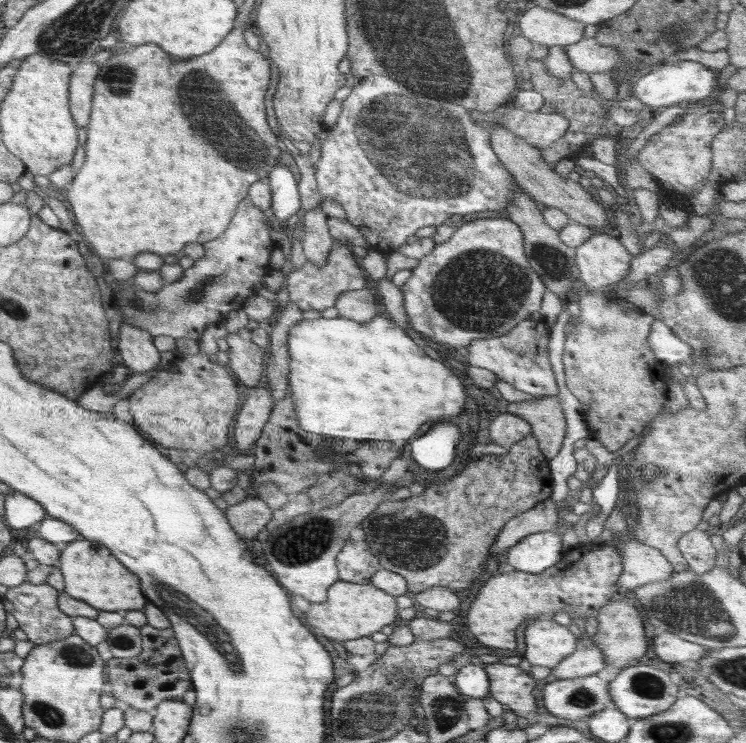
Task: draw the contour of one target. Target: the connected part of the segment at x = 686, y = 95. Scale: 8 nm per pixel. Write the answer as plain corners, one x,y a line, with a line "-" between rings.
676,60
674,63
664,62
657,69
647,70
645,74
631,83
630,95
644,106
660,110
682,102
687,102
692,106
708,98
721,80
721,78
715,78
713,70
698,62

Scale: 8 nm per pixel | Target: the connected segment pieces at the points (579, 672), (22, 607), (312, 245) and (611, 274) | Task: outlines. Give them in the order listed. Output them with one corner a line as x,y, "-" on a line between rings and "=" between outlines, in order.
585,636
577,639
576,650
551,670
548,682
597,674
605,666
603,652
=
25,581
15,587
8,587
4,596
4,605
7,612
19,622
21,628
34,644
44,644
53,640
60,640
74,634
73,617
64,614
58,609
59,590
52,588
48,583
34,585
=
315,207
306,213
304,221
300,222
303,251
308,261
321,267
328,258
330,249
337,243
336,239
329,233
327,220
329,217
=
596,230
586,242
574,249
579,280
590,290
616,286
628,274
630,261
634,257
616,235
611,237
611,231

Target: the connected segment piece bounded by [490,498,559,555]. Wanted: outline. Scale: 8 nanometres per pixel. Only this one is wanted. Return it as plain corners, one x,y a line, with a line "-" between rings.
552,499
538,503
534,508
511,518
499,532
490,548
490,555
508,551
522,538
556,527
559,505

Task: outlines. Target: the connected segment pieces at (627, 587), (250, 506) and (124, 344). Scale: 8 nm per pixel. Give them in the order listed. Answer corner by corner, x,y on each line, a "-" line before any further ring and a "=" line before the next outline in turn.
629,535
621,538
618,552
622,556
623,570
615,586
627,593
637,586
658,582
674,574
674,569
656,548
646,546
=
260,497
247,498
234,506
228,506
225,515
230,526
240,538
257,539
258,533
270,522
273,509
=
121,323
119,328
119,361
132,373
156,369
160,353
153,344
153,336
130,323

